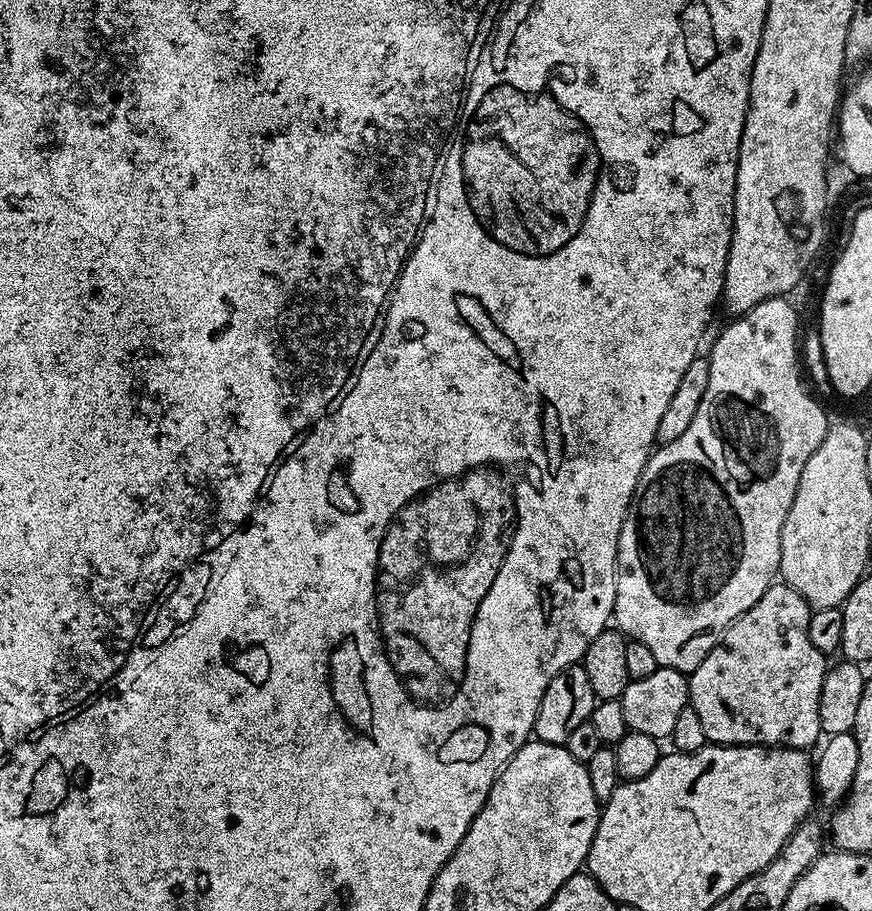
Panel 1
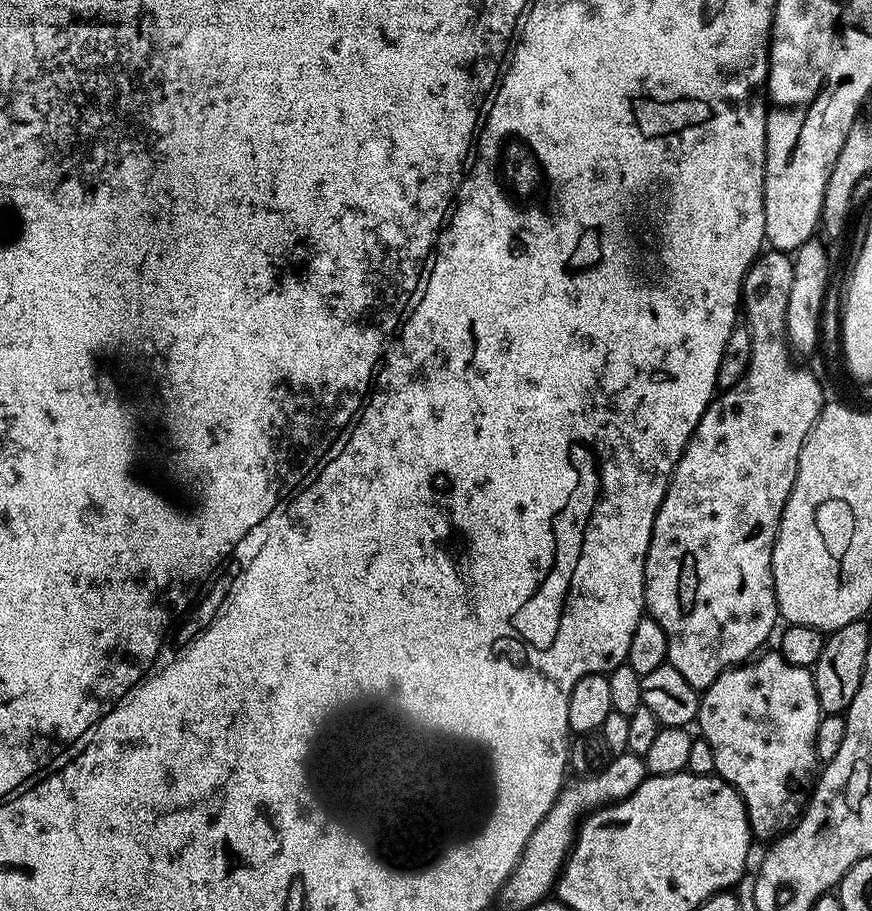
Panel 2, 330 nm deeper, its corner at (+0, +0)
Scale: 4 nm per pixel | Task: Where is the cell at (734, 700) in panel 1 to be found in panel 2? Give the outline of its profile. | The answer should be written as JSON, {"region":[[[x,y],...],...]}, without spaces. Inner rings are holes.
{"region":[[[772,650],[772,652],[767,652],[765,651],[763,654],[757,655],[745,663],[737,664],[734,668],[728,668],[710,687],[703,689],[702,695],[700,696],[698,725],[700,724],[699,735],[706,742],[710,742],[710,750],[714,750],[715,775],[721,776],[744,799],[744,809],[748,815],[748,824],[752,827],[753,837],[757,841],[765,840],[765,842],[771,842],[783,836],[788,829],[794,827],[796,821],[804,813],[804,809],[810,799],[810,793],[814,787],[814,773],[818,768],[815,738],[818,734],[822,713],[820,703],[818,702],[818,694],[816,693],[815,675],[807,668],[794,666],[790,662],[786,662],[786,658],[781,656],[779,651]]]}

